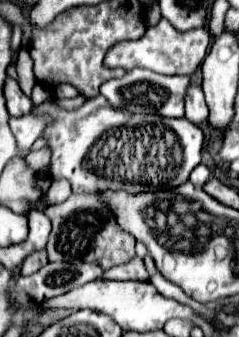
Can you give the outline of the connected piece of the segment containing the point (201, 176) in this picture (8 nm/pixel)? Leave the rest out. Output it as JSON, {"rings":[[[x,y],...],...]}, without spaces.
{"rings":[[[201,163],[201,165],[197,165],[197,167],[191,171],[189,181],[191,181],[193,185],[199,185],[199,187],[201,187],[201,185],[205,185],[205,183],[207,183],[209,175],[211,175],[211,173],[209,173],[209,169],[207,169],[207,167]]]}

